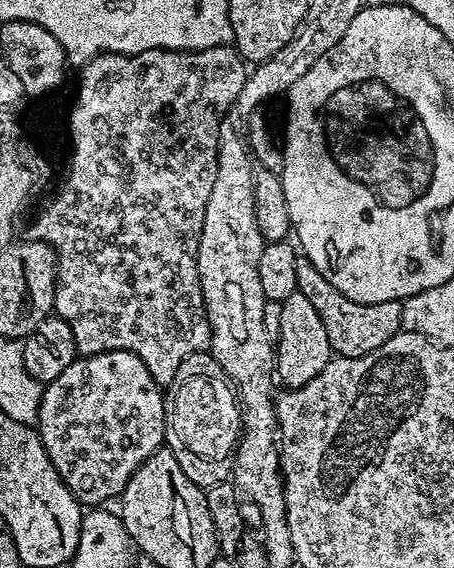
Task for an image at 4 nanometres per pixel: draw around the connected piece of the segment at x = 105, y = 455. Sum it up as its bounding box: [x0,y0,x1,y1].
[66,351,168,503]

